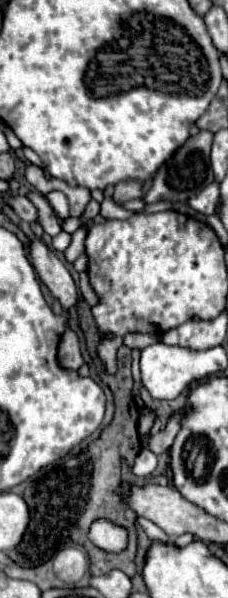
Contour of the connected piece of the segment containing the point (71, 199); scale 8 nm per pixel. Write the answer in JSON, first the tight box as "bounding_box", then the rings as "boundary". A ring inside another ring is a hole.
{"bounding_box":[58,184,90,216],"boundary":[[[60,184],[58,190],[62,190],[68,198],[68,204],[70,204],[70,214],[72,216],[78,216],[82,212],[82,208],[88,204],[90,200],[90,190],[88,188],[78,188],[78,186],[70,186],[70,184]]]}

